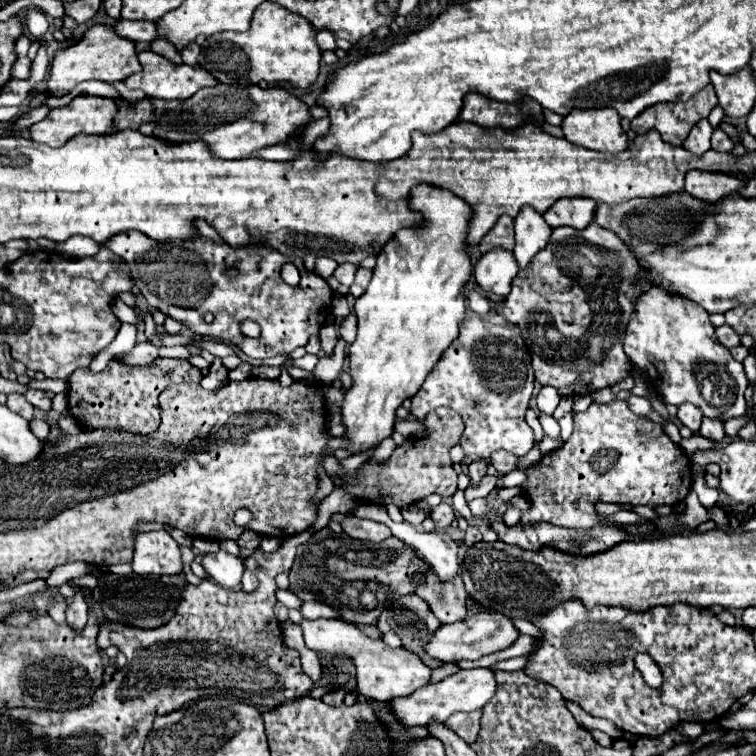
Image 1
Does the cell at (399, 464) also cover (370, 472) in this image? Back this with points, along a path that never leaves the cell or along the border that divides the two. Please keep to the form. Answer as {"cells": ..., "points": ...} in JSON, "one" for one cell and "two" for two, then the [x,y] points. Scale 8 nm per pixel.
{"cells":"one","points":[[387,471]]}

